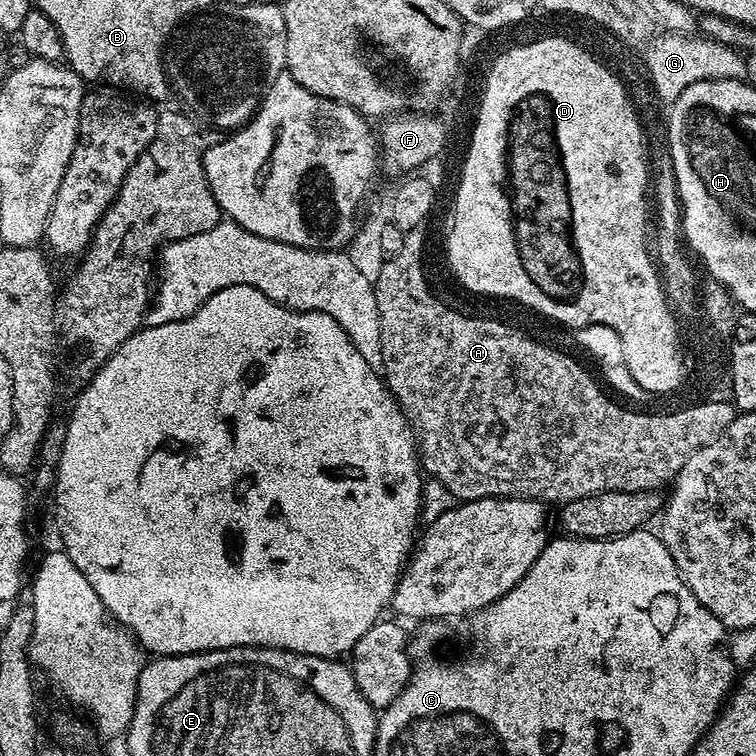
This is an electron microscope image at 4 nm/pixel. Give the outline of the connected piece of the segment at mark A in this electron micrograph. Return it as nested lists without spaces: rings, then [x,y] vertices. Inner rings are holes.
[[[423,231],[404,233],[402,250],[398,254],[387,257],[380,268],[380,273],[374,276],[376,301],[378,302],[378,318],[380,319],[380,337],[382,338],[382,375],[388,391],[400,404],[404,417],[412,425],[412,431],[418,441],[418,455],[423,471],[431,479],[442,482],[446,490],[457,501],[481,500],[491,496],[517,496],[523,500],[542,500],[545,505],[559,506],[593,496],[599,492],[655,492],[671,485],[676,476],[686,466],[690,454],[694,454],[702,446],[714,442],[714,438],[721,436],[734,422],[737,410],[736,405],[727,399],[720,398],[716,402],[694,404],[685,408],[672,410],[669,416],[659,416],[656,410],[640,410],[644,412],[631,412],[628,408],[619,408],[602,389],[596,385],[596,380],[575,360],[548,344],[539,344],[528,336],[523,336],[516,328],[508,324],[499,324],[496,320],[479,320],[476,316],[459,316],[452,308],[447,308],[440,300],[435,300],[428,293],[424,285],[424,268],[420,259],[424,256]]]

